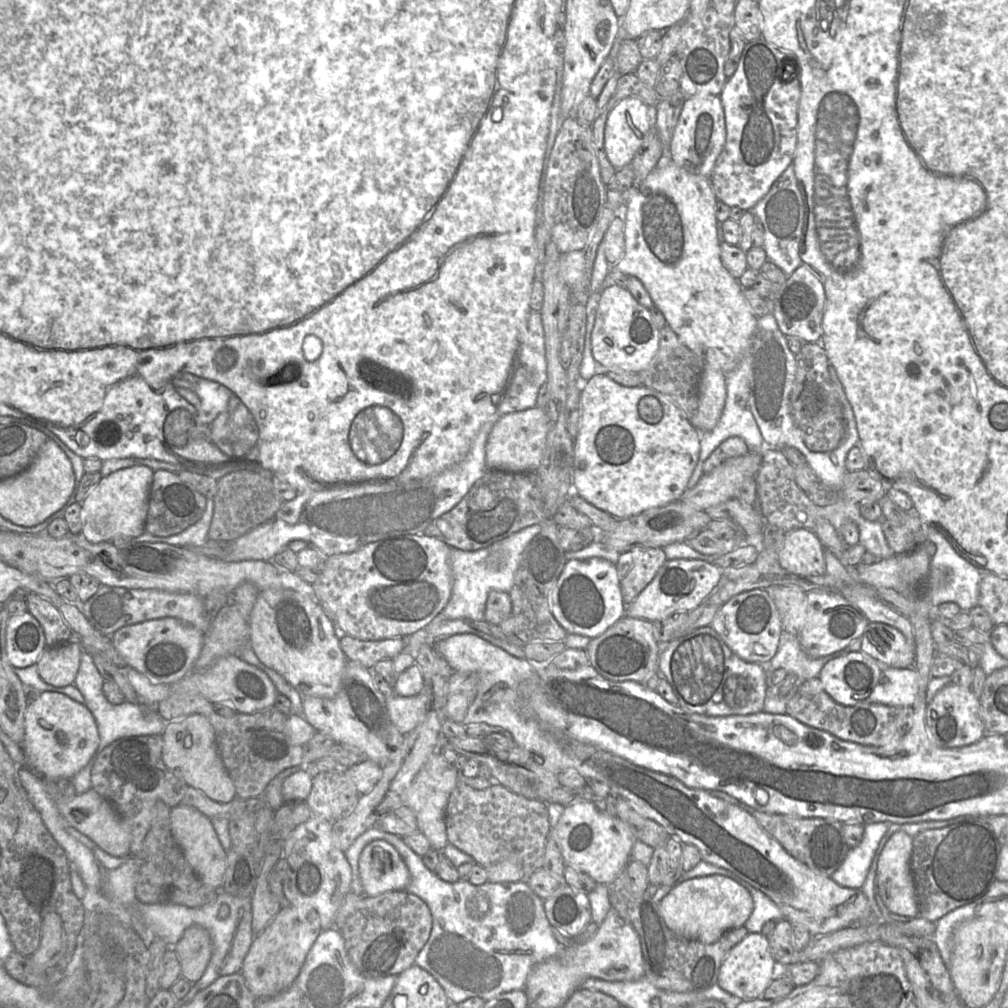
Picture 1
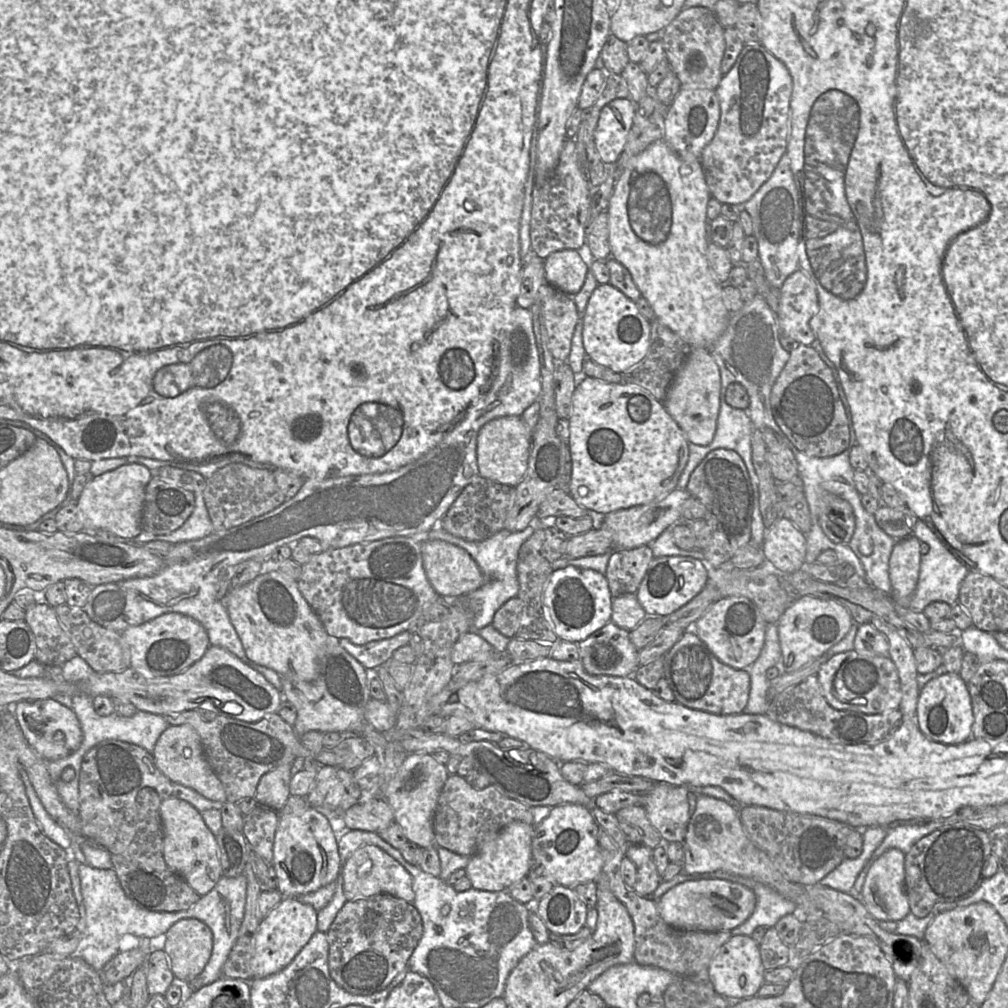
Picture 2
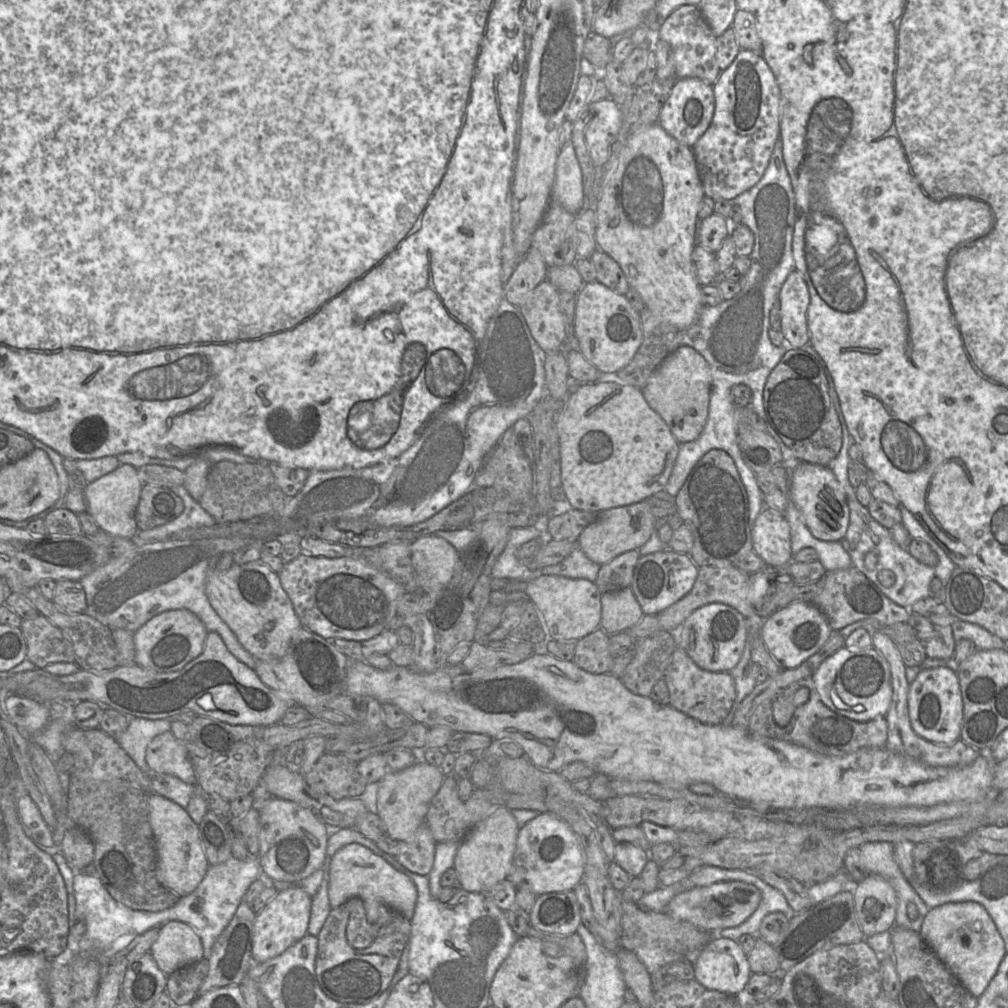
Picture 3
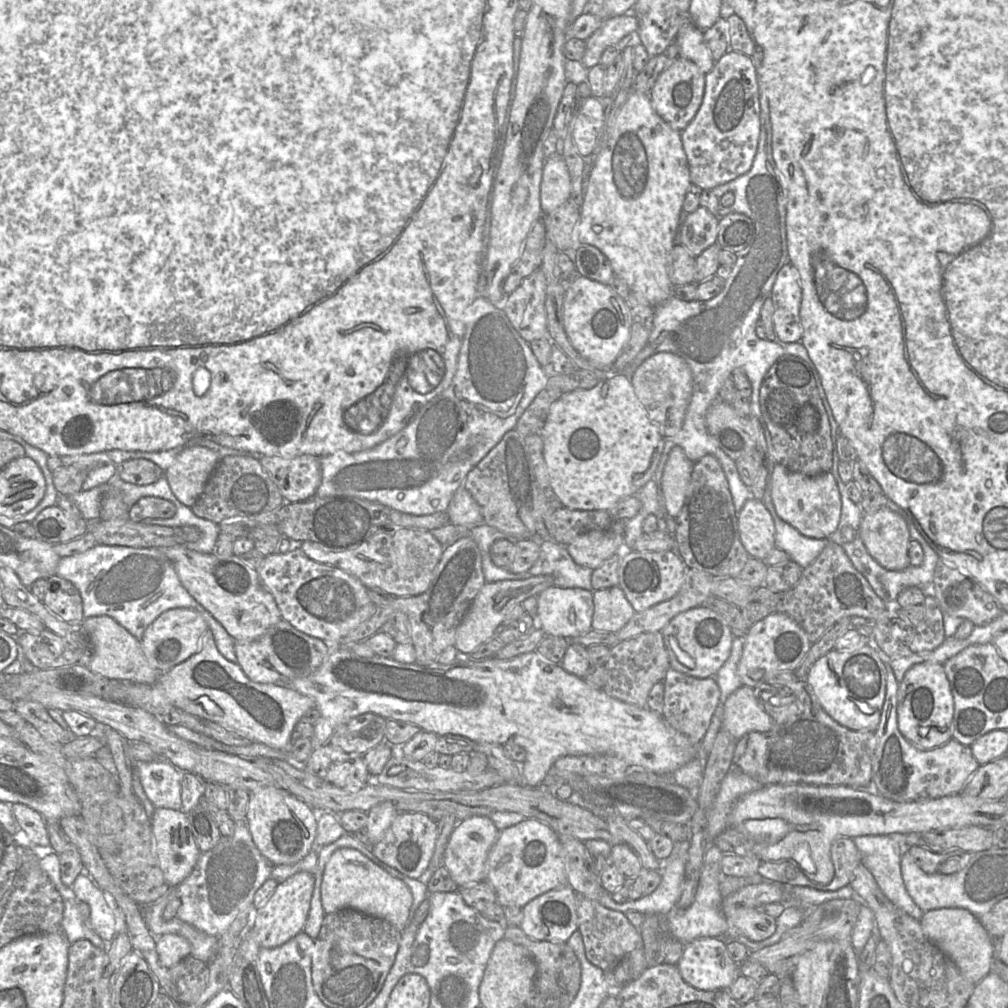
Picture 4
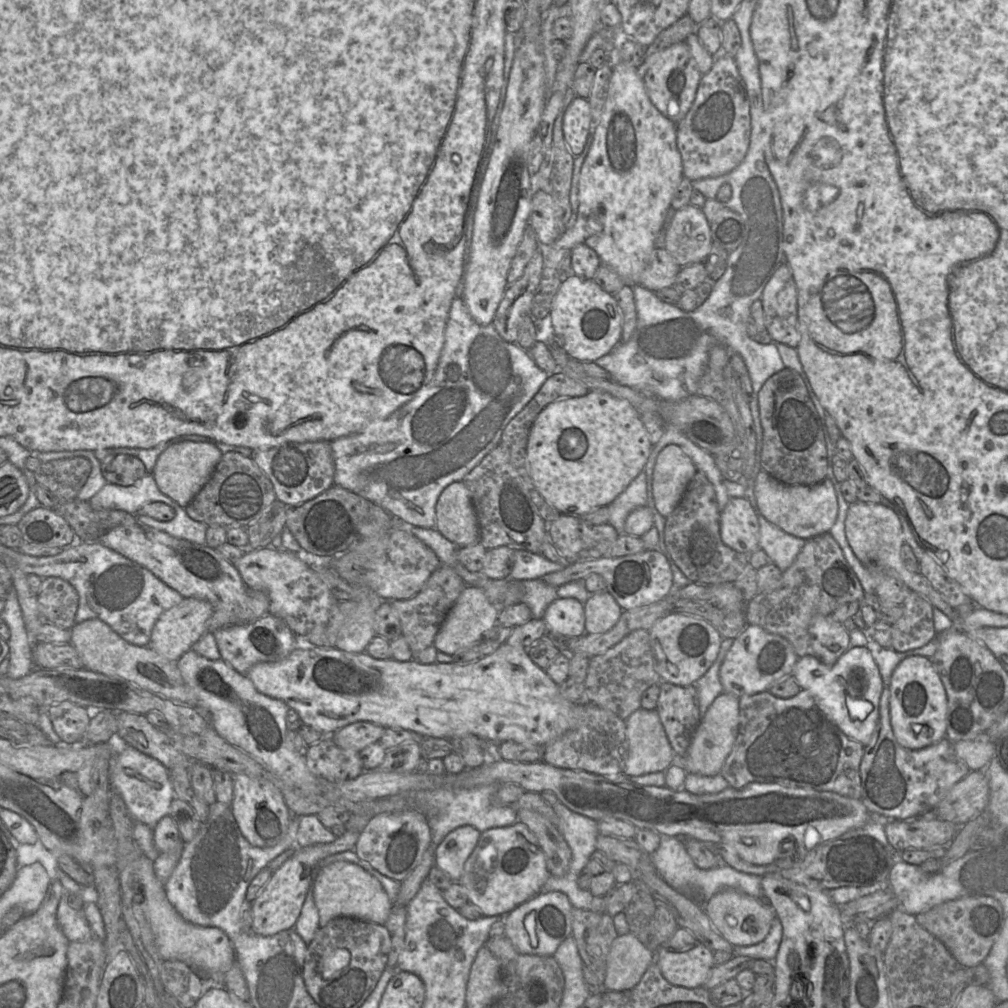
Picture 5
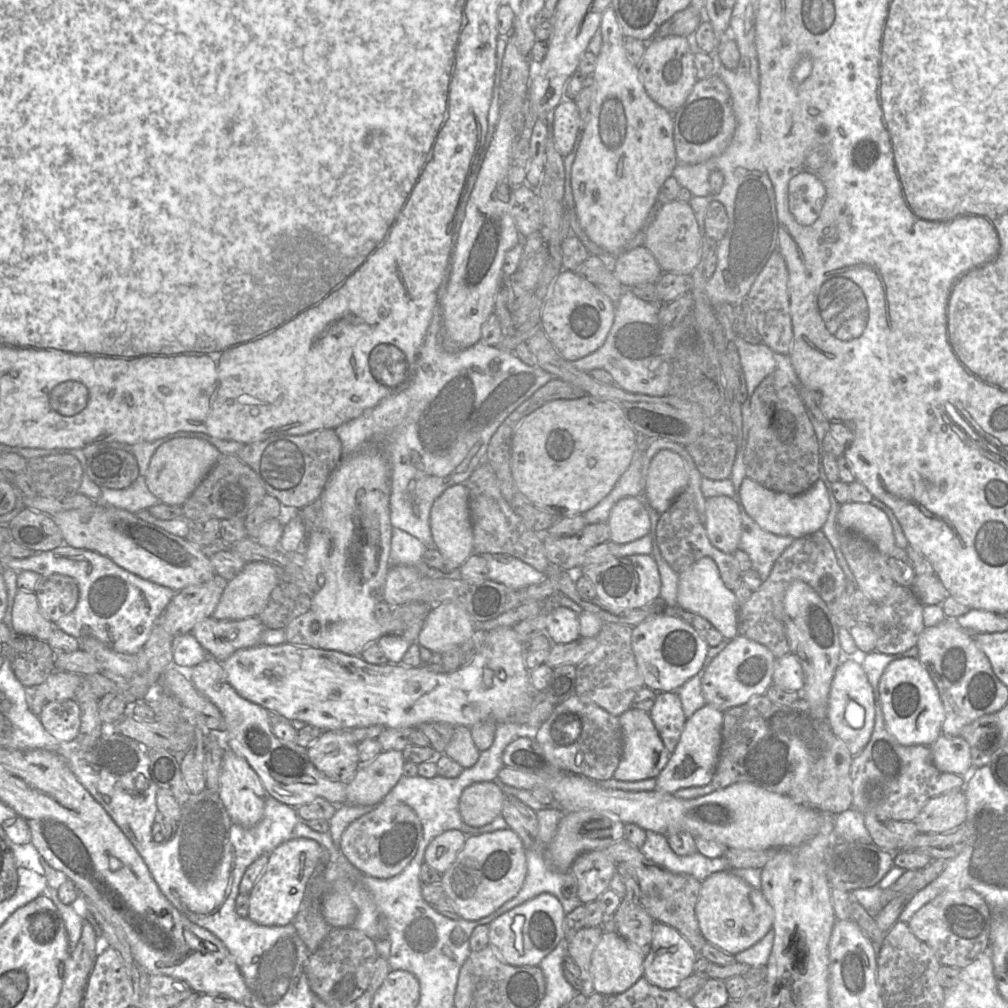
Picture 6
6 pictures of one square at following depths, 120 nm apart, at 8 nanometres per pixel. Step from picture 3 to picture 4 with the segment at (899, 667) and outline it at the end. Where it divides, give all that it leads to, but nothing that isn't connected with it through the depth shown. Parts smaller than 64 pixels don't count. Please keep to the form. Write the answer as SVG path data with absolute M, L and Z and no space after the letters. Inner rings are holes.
M888 663L886 665L886 693L880 721L876 729L878 745L871 764L871 788L875 793L895 802L910 802L922 799L935 799L960 793L967 781L978 769L970 746L950 739L945 744L921 749L901 734L897 720L897 691L899 682Z

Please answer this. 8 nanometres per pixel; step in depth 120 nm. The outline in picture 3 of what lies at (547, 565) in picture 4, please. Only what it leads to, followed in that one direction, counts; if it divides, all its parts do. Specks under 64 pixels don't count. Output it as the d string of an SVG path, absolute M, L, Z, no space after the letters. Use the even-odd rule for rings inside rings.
M575 548L562 562L544 567L537 574L586 579L595 583L600 568L599 564L591 561L579 548Z

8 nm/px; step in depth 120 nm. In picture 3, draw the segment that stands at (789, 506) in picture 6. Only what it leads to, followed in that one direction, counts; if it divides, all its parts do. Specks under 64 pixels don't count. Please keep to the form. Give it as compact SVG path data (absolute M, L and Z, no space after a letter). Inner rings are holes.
M799 463L791 472L789 498L800 510L806 527L815 538L823 541L840 541L845 536L850 510L843 488L828 467Z

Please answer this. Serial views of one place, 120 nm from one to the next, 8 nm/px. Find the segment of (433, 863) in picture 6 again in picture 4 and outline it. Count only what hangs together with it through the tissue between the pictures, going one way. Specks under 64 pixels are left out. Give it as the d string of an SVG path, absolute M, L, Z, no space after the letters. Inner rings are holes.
M472 816L453 828L445 847L442 865L458 887L486 881L488 855L498 834L499 830L487 816Z

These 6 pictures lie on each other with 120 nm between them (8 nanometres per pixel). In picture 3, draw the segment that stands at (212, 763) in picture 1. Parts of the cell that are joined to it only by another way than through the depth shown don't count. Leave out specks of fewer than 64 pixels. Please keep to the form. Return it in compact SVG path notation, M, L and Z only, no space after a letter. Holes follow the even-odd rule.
M171 731L156 736L146 749L149 772L167 774L196 785L195 771L185 746Z

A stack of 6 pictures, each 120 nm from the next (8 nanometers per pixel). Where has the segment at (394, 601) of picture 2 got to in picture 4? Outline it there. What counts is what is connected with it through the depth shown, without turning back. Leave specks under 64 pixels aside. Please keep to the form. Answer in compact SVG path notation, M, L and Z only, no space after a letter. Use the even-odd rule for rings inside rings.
M300 548L264 556L256 570L262 585L274 597L282 620L323 640L330 649L340 649L342 638L376 611L369 589L358 578L337 567L312 560Z

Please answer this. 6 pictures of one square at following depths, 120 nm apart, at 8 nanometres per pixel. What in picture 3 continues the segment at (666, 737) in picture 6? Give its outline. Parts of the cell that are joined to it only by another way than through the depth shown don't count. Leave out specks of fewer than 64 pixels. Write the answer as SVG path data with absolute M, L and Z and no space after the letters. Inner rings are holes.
M676 647L663 678L669 691L669 705L707 725L720 724L729 714L736 697L729 672L710 672L699 668L682 648Z

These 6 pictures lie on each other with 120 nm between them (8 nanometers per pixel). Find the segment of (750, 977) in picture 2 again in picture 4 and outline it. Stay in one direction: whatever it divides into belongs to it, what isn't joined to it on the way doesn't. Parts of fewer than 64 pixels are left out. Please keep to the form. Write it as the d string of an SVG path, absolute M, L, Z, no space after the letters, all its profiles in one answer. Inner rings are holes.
M702 937L684 945L676 966L689 985L700 990L727 990L740 975L740 964L730 957L724 938Z

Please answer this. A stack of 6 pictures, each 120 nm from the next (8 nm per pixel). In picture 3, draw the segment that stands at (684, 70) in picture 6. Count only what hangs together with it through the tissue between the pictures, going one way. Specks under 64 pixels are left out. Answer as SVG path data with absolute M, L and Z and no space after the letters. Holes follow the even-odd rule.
M678 78L659 114L659 124L679 142L692 147L709 127L714 114L713 85L698 78Z

